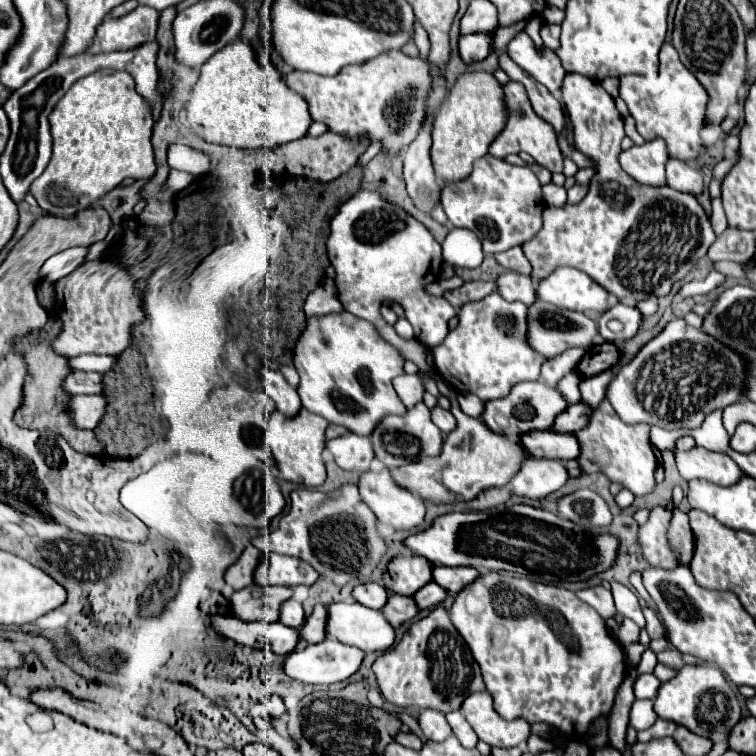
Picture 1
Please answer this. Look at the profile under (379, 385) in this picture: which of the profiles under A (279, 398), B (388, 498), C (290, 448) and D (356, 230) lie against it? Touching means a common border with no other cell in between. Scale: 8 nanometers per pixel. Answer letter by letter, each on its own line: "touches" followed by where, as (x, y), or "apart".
A: touches (299, 397)
B: apart
C: touches (315, 413)
D: touches (376, 332)

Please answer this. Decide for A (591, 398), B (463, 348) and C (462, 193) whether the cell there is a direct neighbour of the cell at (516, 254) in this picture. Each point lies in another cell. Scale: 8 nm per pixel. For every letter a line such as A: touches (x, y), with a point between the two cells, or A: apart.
A: apart
B: apart
C: touches (507, 249)

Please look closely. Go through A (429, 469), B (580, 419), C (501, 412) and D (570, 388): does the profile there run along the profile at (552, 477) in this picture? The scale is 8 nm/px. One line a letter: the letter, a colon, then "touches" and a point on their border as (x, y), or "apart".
A: touches (516, 472)
B: apart
C: apart
D: apart

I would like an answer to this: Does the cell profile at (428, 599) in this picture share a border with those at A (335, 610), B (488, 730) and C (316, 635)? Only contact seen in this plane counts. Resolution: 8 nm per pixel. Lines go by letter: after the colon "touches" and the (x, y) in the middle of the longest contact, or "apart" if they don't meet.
A: apart
B: apart
C: apart

